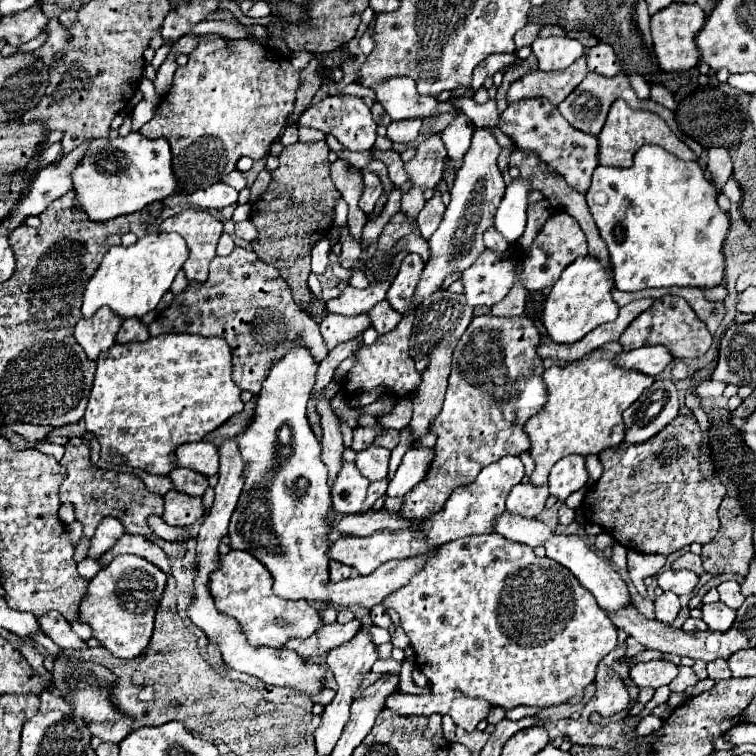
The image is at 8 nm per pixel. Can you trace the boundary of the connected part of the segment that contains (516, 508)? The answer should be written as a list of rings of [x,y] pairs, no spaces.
[[[518,484],[510,490],[508,500],[506,500],[506,510],[526,516],[526,518],[536,518],[546,504],[546,498],[550,496],[548,484],[534,486],[534,484]]]

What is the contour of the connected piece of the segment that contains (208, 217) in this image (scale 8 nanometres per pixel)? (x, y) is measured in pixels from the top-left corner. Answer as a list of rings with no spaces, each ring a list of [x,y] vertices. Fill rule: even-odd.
[[[182,210],[160,224],[162,232],[178,232],[188,248],[190,258],[184,264],[190,282],[206,282],[210,260],[216,256],[216,244],[222,236],[222,222],[208,210]]]

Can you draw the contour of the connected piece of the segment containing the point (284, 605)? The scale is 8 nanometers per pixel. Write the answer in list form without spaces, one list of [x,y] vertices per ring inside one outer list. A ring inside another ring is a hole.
[[[230,550],[228,554],[222,556],[220,560],[220,570],[216,570],[210,576],[210,594],[216,602],[216,610],[236,618],[242,624],[242,632],[248,636],[248,640],[256,646],[264,644],[264,646],[272,646],[272,648],[282,648],[286,640],[290,638],[308,638],[312,636],[324,622],[318,616],[318,610],[312,608],[306,600],[284,600],[274,596],[272,592],[272,576],[268,572],[266,566],[262,566],[260,560],[256,560],[250,552],[244,550]]]

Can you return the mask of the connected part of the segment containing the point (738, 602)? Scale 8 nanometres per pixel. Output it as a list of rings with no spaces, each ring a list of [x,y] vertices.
[[[736,580],[722,582],[718,586],[718,594],[720,594],[720,602],[724,602],[732,610],[738,610],[742,606],[742,602],[744,602],[744,596],[740,592],[740,584]]]

